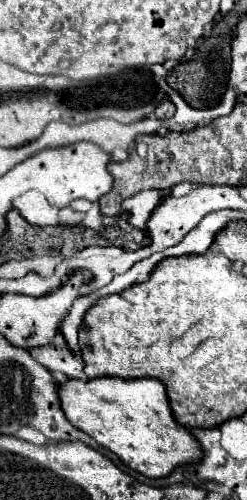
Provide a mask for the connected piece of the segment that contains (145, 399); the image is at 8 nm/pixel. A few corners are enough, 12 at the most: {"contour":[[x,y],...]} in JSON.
{"contour":[[69,379],[67,419],[145,477],[203,459],[159,379]]}

